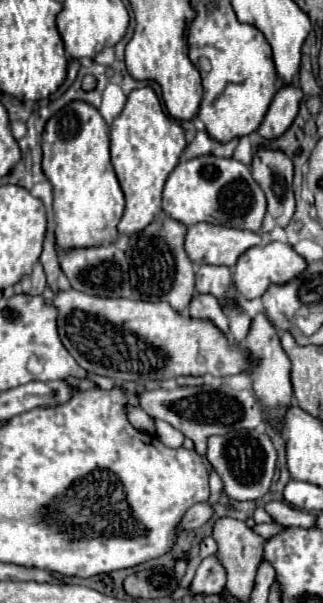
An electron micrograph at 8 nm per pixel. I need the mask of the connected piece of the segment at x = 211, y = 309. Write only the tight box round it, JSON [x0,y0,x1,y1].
[187,293,229,335]

